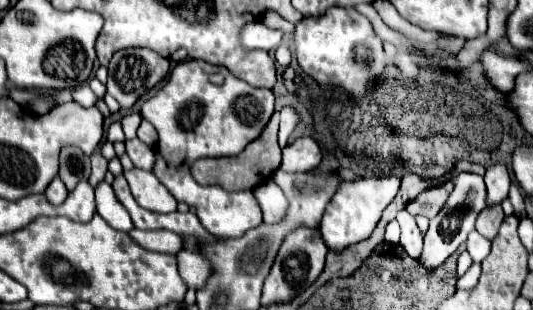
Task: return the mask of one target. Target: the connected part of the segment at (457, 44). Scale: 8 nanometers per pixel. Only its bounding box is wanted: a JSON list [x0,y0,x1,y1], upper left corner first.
[437,37,465,55]

